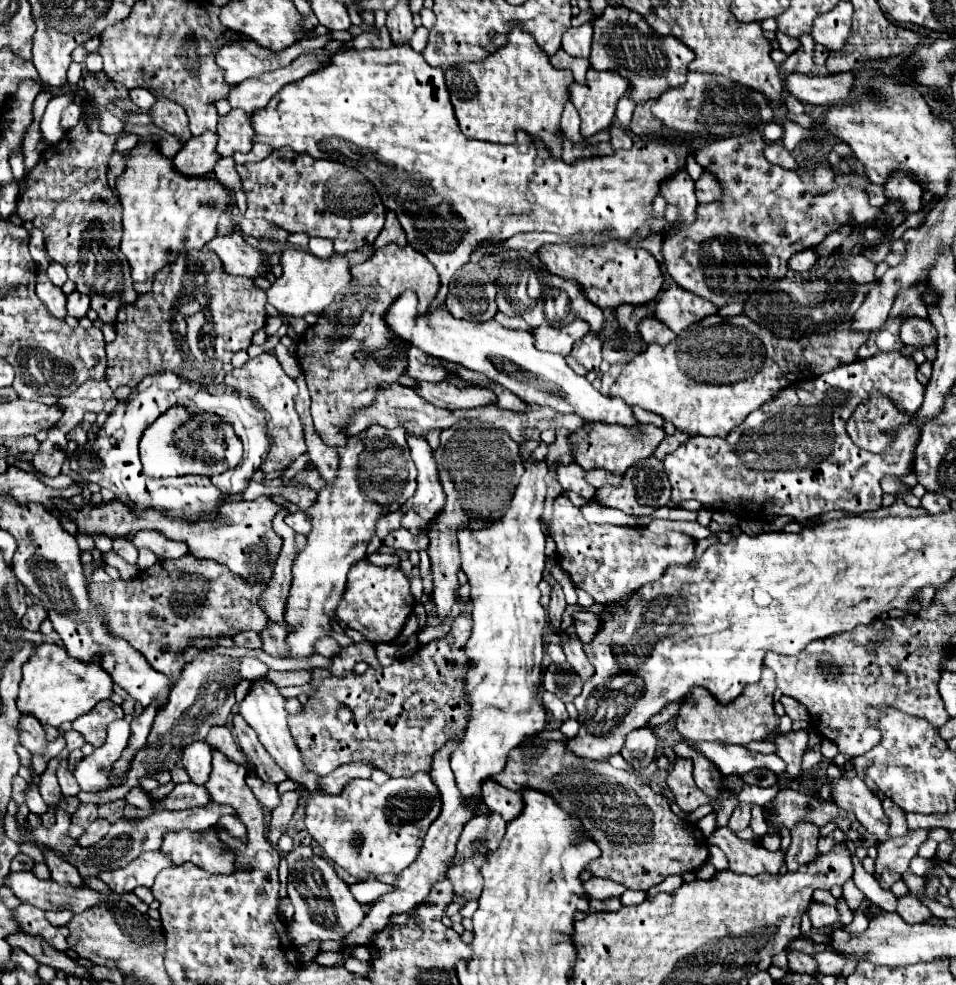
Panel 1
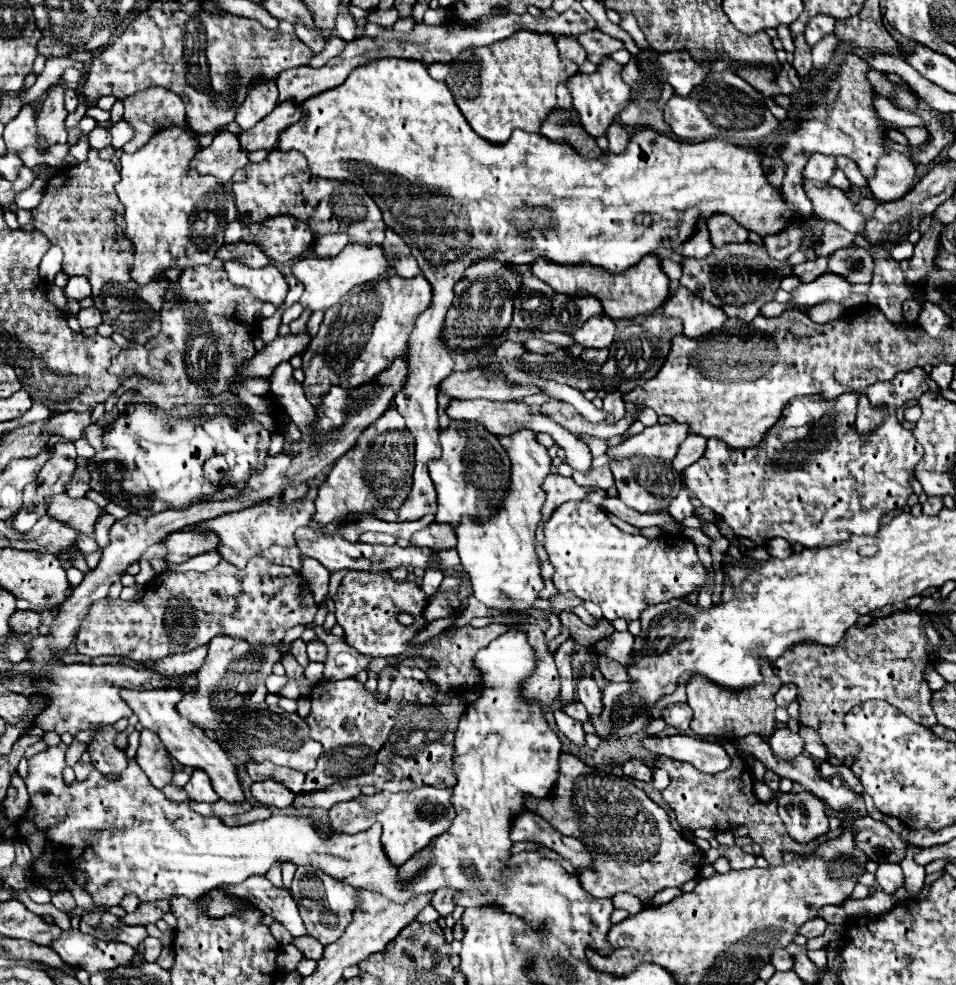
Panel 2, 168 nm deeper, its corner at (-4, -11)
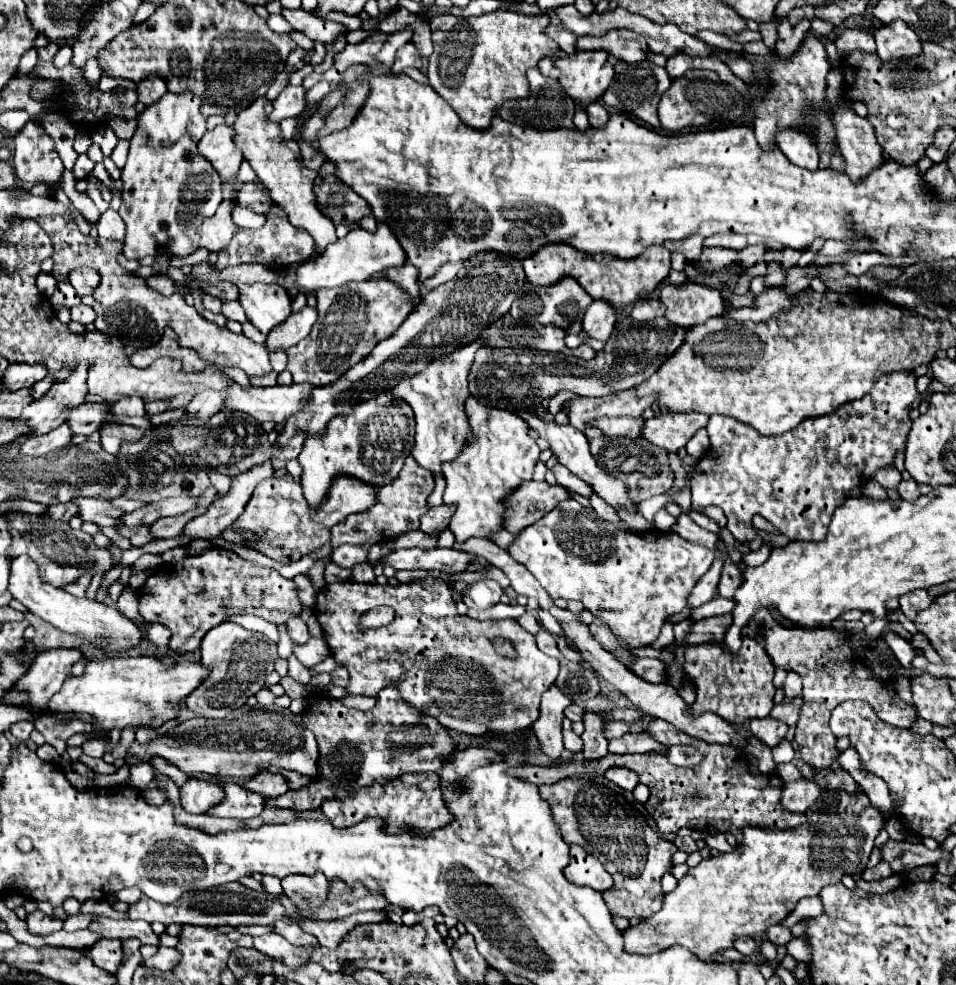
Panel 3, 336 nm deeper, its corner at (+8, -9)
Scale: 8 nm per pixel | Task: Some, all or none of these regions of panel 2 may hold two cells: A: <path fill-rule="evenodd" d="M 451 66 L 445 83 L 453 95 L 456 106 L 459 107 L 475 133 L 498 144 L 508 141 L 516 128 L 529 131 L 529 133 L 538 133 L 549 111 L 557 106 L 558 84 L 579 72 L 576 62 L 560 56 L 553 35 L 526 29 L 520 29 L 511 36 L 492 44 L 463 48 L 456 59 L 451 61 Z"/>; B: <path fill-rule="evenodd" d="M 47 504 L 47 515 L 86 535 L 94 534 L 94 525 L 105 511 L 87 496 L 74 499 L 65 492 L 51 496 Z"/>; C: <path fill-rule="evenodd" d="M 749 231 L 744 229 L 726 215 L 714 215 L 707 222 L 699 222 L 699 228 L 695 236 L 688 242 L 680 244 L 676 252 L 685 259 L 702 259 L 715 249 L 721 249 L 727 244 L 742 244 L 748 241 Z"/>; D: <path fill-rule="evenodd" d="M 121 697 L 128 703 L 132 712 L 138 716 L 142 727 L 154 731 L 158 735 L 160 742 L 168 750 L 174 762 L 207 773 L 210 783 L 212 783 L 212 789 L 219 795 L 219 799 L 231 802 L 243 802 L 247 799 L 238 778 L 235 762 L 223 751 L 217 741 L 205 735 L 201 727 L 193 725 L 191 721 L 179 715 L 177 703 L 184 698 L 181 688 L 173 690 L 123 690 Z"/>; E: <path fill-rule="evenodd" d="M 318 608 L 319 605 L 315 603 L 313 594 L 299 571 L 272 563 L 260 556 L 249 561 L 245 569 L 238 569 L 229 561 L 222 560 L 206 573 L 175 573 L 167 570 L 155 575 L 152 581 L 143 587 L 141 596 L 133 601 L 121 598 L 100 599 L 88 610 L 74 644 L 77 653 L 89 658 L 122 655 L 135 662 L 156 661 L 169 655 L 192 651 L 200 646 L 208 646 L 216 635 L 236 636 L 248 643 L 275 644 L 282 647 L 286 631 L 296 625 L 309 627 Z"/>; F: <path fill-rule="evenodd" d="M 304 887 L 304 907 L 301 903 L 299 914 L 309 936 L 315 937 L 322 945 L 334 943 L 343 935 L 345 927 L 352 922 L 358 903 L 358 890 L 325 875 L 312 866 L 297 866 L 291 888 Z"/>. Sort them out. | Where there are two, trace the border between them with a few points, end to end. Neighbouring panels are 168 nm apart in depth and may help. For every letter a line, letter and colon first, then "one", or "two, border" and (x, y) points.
A: one
B: one
C: two, border (705, 222), (704, 224), (709, 233), (711, 243), (716, 248)
D: one
E: one
F: one

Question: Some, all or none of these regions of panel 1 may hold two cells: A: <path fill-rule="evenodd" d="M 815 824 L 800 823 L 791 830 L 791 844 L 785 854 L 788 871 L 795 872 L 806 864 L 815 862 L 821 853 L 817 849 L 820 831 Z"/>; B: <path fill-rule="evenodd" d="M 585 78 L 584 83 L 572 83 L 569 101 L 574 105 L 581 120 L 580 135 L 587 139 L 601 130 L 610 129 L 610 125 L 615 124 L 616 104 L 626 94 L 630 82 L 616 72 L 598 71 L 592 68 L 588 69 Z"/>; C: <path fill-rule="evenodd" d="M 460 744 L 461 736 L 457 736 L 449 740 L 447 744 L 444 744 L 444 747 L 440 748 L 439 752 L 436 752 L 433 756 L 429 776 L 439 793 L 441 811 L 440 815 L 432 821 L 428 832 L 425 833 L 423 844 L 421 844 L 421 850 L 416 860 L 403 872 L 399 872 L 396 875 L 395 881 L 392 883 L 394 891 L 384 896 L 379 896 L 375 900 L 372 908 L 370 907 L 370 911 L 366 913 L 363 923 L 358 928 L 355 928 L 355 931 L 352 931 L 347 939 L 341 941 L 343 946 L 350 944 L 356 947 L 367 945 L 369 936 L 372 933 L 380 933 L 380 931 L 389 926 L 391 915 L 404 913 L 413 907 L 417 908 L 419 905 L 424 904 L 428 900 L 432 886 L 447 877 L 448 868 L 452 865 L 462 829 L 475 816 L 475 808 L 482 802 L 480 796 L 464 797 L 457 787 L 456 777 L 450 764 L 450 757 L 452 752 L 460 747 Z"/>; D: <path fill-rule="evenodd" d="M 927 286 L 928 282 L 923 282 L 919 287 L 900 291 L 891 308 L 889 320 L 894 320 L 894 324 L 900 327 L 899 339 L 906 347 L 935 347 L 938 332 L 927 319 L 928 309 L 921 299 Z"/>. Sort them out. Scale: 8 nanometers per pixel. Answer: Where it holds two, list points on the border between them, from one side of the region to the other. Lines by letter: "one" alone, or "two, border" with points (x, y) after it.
A: one
B: one
C: one
D: two, border (926, 319), (918, 317), (905, 318), (900, 327)

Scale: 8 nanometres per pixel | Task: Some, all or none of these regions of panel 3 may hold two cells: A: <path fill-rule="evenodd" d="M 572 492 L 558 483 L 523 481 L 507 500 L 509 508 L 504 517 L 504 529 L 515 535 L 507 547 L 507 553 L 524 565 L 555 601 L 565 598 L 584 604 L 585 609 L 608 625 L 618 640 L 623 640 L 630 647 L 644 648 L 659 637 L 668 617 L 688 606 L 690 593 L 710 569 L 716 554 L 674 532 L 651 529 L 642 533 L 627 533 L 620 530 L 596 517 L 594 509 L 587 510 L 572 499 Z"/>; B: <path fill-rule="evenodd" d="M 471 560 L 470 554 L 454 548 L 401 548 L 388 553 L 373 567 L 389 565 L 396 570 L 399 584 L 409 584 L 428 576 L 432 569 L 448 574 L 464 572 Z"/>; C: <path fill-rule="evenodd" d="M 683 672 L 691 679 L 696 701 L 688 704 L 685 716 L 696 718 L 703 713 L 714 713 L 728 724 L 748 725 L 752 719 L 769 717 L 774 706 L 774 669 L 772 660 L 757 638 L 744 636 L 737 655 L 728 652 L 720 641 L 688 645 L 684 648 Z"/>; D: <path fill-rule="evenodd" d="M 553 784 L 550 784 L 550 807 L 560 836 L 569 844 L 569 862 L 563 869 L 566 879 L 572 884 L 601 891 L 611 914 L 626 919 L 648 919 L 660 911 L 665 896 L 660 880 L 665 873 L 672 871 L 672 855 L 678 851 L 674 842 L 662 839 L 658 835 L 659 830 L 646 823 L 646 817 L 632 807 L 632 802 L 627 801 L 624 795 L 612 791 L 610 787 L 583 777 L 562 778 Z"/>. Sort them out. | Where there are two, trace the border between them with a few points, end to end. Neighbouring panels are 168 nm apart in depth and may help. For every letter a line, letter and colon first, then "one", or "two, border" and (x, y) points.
A: two, border (571, 498), (562, 500), (550, 512), (544, 514), (515, 536)
B: two, border (397, 572), (402, 569), (419, 568), (427, 572)
C: one
D: two, border (569, 844), (579, 844), (609, 874), (612, 879), (612, 886), (606, 888), (603, 892)

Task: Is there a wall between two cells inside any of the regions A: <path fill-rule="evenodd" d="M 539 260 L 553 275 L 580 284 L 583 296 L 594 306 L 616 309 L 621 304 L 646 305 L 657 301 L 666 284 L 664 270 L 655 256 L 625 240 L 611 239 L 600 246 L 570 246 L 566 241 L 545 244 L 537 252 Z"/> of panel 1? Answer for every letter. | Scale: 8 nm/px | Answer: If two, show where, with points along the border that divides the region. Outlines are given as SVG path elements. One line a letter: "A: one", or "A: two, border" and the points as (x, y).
A: one

